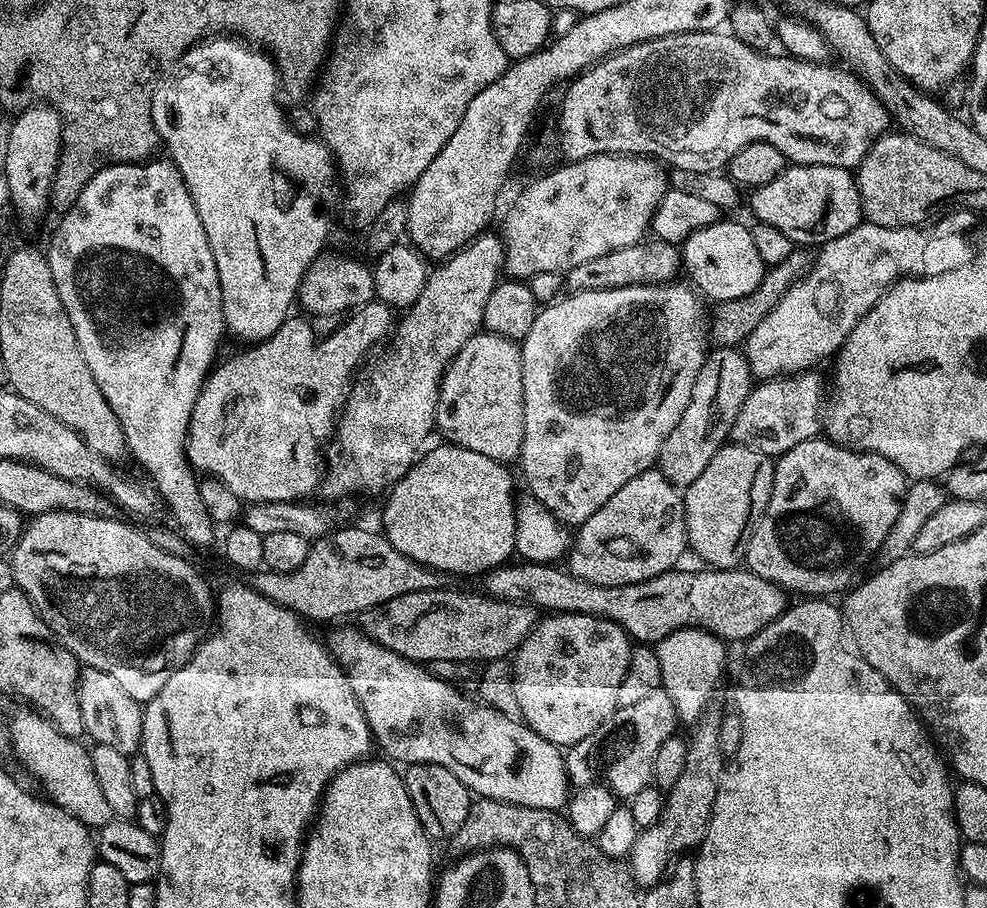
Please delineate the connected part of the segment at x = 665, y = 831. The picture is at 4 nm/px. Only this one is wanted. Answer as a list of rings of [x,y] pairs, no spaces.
[[[713,710],[705,711],[698,723],[691,729],[692,736],[688,740],[686,767],[682,770],[678,782],[667,789],[664,797],[664,809],[654,826],[643,829],[637,835],[630,867],[632,877],[641,889],[647,890],[653,884],[659,884],[662,877],[671,869],[674,861],[687,848],[699,849],[708,829],[708,819],[714,806],[714,798],[718,794],[718,782],[724,773],[726,757],[722,754],[722,746],[718,746],[718,730],[721,713]]]

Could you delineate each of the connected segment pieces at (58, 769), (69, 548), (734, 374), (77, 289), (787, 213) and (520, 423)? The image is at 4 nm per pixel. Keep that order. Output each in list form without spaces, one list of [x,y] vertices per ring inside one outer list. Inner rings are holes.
[[[24,706],[21,712],[11,713],[8,739],[11,755],[16,755],[21,766],[44,787],[43,795],[49,801],[66,809],[90,830],[99,830],[114,819],[106,797],[98,786],[98,778],[94,778],[89,749],[84,749],[79,739],[62,734],[49,720],[28,706]]]
[[[41,512],[39,516],[31,517],[23,525],[20,533],[20,540],[12,547],[10,553],[10,563],[12,566],[12,579],[15,587],[20,588],[30,598],[30,602],[36,605],[37,612],[44,619],[44,624],[49,633],[68,652],[76,655],[77,661],[83,667],[102,670],[110,674],[110,678],[115,678],[122,685],[122,690],[130,694],[130,698],[141,702],[147,702],[166,686],[166,678],[174,670],[178,670],[192,656],[196,650],[196,645],[200,643],[205,635],[204,619],[208,616],[208,611],[214,608],[214,592],[208,589],[208,584],[196,573],[196,568],[188,560],[183,560],[183,555],[167,552],[158,546],[154,546],[151,535],[139,532],[136,528],[131,528],[128,524],[116,520],[112,516],[91,516],[90,514],[78,514],[77,512]]]
[[[716,346],[705,355],[702,370],[694,382],[694,394],[690,394],[690,406],[686,406],[686,410],[682,410],[682,418],[678,418],[678,426],[674,426],[674,430],[670,430],[670,434],[666,434],[666,442],[662,442],[658,467],[661,474],[674,487],[681,490],[688,488],[694,482],[694,478],[699,478],[702,470],[706,470],[706,466],[710,466],[710,458],[714,458],[714,454],[718,454],[718,450],[723,448],[731,437],[734,418],[738,418],[738,410],[752,393],[753,387],[752,371],[747,358],[744,357],[743,351],[739,347]]]
[[[152,158],[139,164],[110,164],[101,168],[88,179],[84,189],[72,203],[72,207],[61,216],[64,217],[61,218],[48,248],[46,247],[46,255],[50,274],[54,278],[54,286],[58,290],[58,298],[62,298],[66,318],[70,318],[70,326],[74,326],[74,338],[78,338],[78,350],[82,350],[82,358],[86,358],[86,366],[90,366],[90,374],[94,374],[94,382],[98,382],[98,390],[102,390],[110,410],[114,410],[114,414],[120,419],[122,434],[128,443],[131,459],[133,461],[136,459],[148,471],[145,472],[147,479],[155,484],[163,505],[172,511],[179,535],[191,547],[193,544],[196,548],[208,548],[215,540],[217,543],[218,536],[212,533],[214,525],[210,514],[206,514],[206,505],[202,502],[200,480],[188,460],[188,427],[194,402],[198,402],[198,394],[208,379],[209,372],[217,363],[216,347],[220,344],[220,335],[225,335],[226,329],[222,310],[222,290],[218,282],[218,266],[214,262],[214,254],[210,254],[210,242],[206,238],[206,230],[202,230],[202,218],[198,218],[198,210],[194,210],[194,198],[190,198],[190,190],[186,190],[186,182],[182,182],[182,174],[171,160]]]
[[[792,164],[774,182],[751,189],[750,196],[755,219],[782,230],[796,246],[822,246],[834,238],[842,238],[842,234],[850,234],[864,220],[855,175],[838,166]]]
[[[483,330],[468,339],[466,346],[462,346],[462,350],[458,350],[458,354],[448,363],[448,369],[440,379],[435,431],[441,432],[447,443],[460,444],[466,450],[486,454],[486,458],[494,458],[494,462],[499,464],[512,466],[519,461],[524,437],[524,399],[522,358],[517,341]]]

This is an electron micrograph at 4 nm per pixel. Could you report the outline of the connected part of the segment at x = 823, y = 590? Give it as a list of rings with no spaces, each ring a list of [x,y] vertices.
[[[827,438],[798,442],[798,446],[794,446],[794,450],[786,450],[786,454],[782,454],[775,461],[774,467],[776,473],[774,474],[772,493],[768,499],[768,505],[763,514],[760,515],[760,519],[756,521],[752,537],[748,543],[748,549],[744,555],[744,564],[748,571],[758,574],[758,578],[766,578],[766,582],[774,582],[789,594],[797,592],[797,597],[800,598],[832,598],[835,597],[835,592],[840,592],[839,594],[847,593],[857,579],[856,571],[871,556],[873,559],[879,553],[880,547],[884,544],[886,534],[890,534],[890,530],[898,518],[900,508],[904,504],[904,490],[906,487],[904,472],[898,470],[898,466],[894,466],[894,462],[890,462],[890,458],[882,458],[882,454],[856,452],[852,448],[843,448],[840,444],[836,444],[833,440]]]

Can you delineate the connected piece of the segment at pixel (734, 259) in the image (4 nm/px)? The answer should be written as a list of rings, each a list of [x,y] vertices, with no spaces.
[[[727,218],[715,220],[710,226],[696,228],[684,239],[682,268],[686,276],[688,272],[687,279],[694,285],[695,291],[709,301],[712,299],[712,302],[737,300],[750,294],[750,290],[762,282],[766,271],[766,265],[762,258],[758,258],[758,249],[754,247],[751,227]]]

